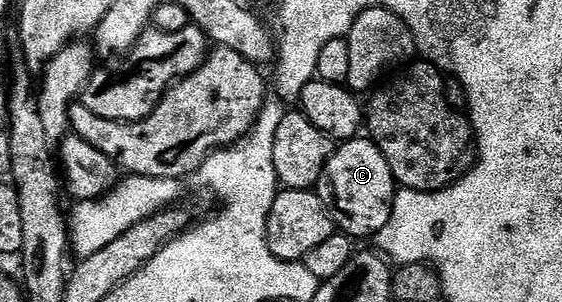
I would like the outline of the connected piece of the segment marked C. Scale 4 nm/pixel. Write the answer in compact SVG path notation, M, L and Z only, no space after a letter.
M368 138L338 143L315 191L323 206L327 206L334 225L350 238L376 237L377 232L387 226L387 218L391 218L395 195L391 166L387 166L387 158L383 158L379 146Z

